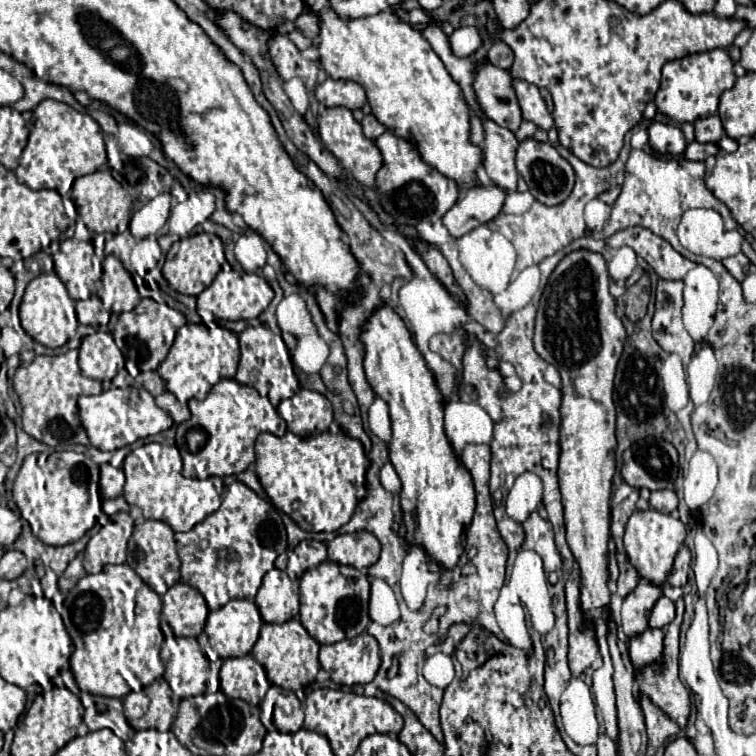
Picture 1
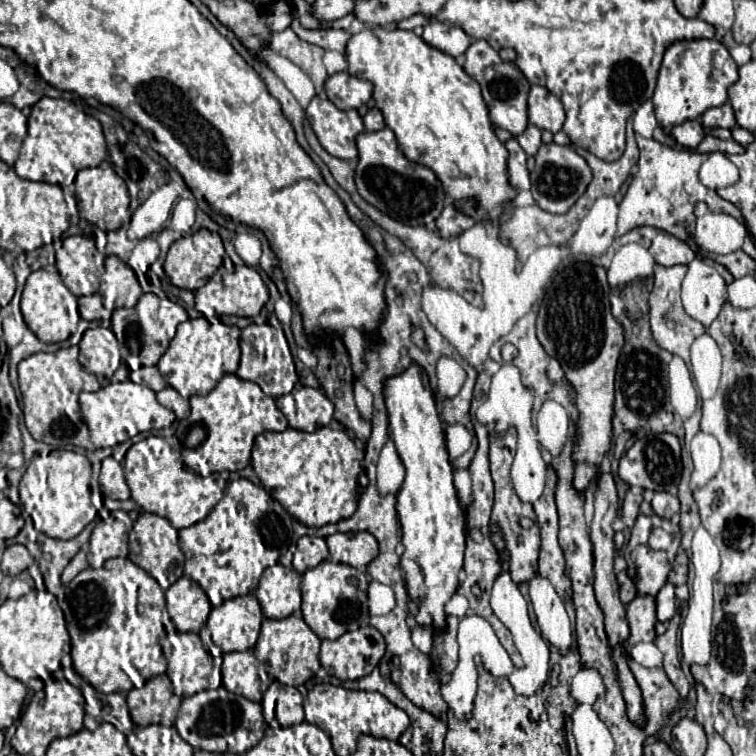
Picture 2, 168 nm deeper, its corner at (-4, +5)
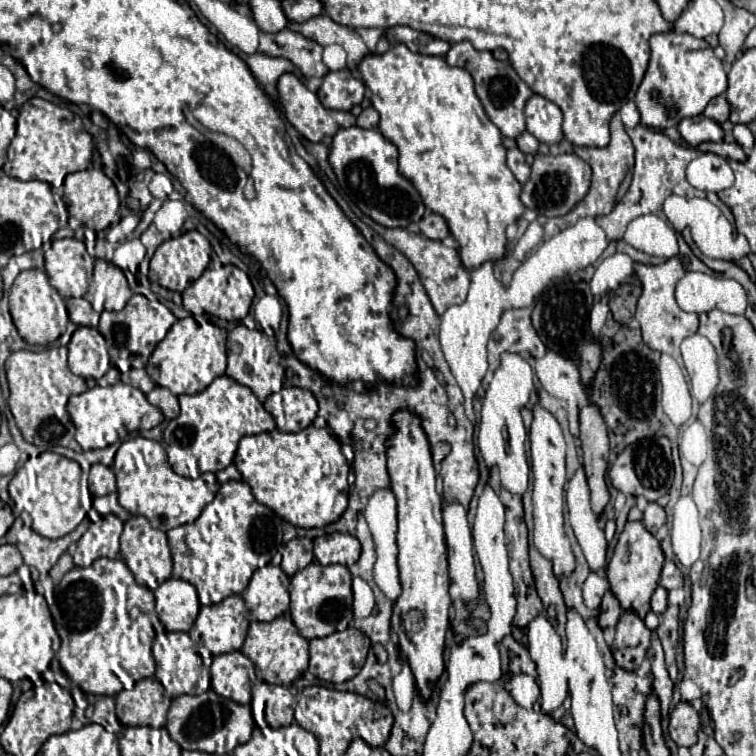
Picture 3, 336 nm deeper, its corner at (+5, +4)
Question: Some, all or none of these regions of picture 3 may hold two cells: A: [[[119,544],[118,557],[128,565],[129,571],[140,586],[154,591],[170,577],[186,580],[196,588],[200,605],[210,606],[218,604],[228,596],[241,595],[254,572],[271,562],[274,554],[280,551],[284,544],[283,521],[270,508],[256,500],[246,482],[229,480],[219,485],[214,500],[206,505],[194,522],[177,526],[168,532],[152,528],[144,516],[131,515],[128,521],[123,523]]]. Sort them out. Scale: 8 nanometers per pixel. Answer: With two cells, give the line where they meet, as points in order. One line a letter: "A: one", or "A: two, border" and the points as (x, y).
A: two, border (165, 533), (172, 558), (172, 576)

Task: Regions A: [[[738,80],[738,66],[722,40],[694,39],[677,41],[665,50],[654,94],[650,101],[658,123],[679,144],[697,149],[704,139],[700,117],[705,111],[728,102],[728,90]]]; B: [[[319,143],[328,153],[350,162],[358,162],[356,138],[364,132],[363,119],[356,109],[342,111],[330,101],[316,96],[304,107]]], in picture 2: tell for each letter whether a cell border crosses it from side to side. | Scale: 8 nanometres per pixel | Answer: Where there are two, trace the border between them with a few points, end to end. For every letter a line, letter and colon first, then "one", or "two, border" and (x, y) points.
A: two, border (698, 119), (684, 120), (679, 124), (670, 126), (666, 130)
B: one

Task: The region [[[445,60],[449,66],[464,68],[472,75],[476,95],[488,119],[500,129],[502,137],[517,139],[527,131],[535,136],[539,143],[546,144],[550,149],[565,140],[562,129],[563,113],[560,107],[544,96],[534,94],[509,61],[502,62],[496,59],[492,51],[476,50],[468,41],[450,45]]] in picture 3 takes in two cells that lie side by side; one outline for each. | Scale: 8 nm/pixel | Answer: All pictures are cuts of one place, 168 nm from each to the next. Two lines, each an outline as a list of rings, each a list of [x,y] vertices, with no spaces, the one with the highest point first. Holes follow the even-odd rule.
[[[468,41],[450,45],[445,54],[445,60],[449,66],[464,68],[472,75],[476,95],[478,95],[488,119],[500,129],[502,137],[517,139],[526,131],[525,104],[534,95],[534,91],[518,76],[509,61],[502,62],[496,59],[492,55],[492,51],[476,50]]]
[[[534,94],[526,102],[524,114],[526,131],[535,136],[539,143],[552,149],[565,140],[562,129],[563,113],[551,100]]]

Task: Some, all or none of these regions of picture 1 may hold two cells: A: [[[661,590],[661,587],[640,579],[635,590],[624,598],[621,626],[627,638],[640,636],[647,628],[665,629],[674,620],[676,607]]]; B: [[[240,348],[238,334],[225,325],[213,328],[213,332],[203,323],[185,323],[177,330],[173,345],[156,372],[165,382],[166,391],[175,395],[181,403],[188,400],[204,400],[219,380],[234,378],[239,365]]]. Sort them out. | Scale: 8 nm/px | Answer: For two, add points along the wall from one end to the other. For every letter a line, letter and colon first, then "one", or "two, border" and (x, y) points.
A: two, border (661, 594), (652, 605), (647, 620), (650, 627)
B: one

